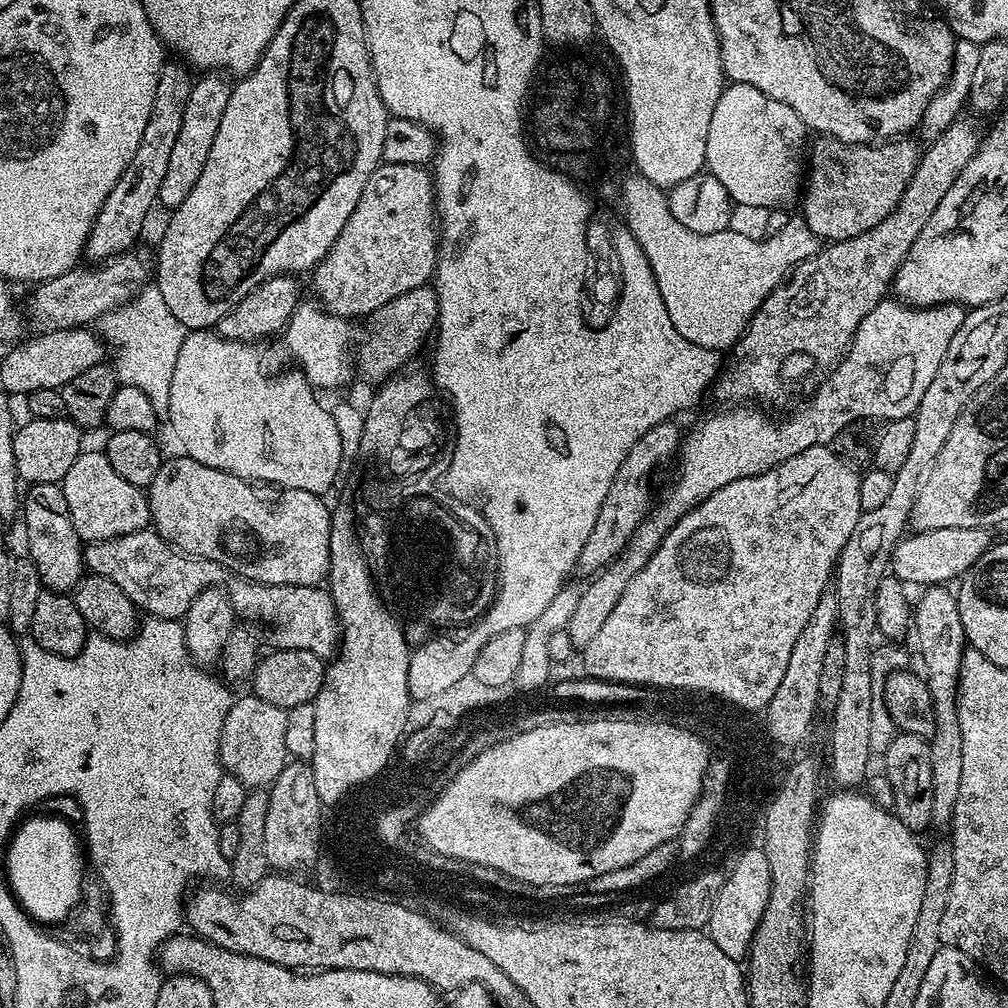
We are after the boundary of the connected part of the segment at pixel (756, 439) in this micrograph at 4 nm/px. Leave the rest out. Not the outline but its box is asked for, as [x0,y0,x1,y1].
[566,298,966,650]

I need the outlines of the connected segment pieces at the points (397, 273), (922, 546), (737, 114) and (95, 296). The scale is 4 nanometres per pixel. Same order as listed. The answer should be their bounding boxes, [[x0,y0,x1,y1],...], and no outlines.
[[310,163,438,318],[891,526,992,586],[706,83,806,210],[27,251,150,333]]

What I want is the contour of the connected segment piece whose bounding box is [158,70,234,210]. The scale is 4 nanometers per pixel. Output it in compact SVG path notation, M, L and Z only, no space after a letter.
M212 70L201 76L204 77L201 80L199 77L190 90L190 99L186 101L186 110L182 114L182 126L178 129L178 138L174 141L170 162L166 166L166 175L162 178L158 204L165 210L177 208L179 204L186 202L190 190L194 190L194 182L198 182L202 166L206 166L210 146L214 146L214 134L218 134L218 122L222 122L226 102L230 102L234 84L227 75Z

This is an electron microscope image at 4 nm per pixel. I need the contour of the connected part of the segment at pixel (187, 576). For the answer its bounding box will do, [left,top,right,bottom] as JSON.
[84,530,342,658]

